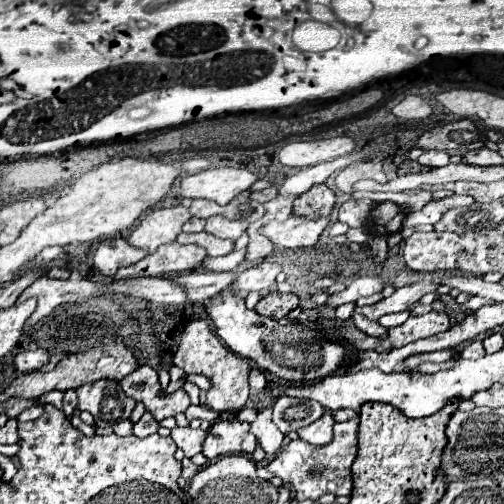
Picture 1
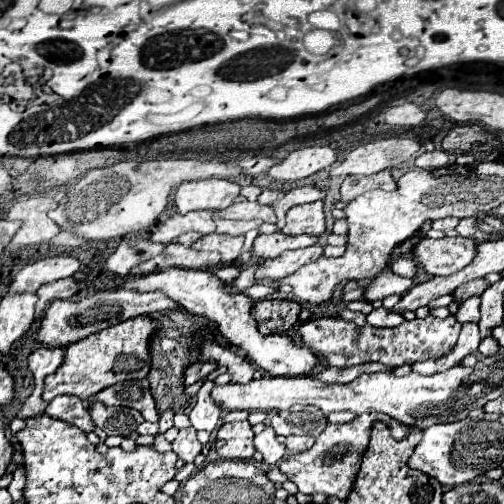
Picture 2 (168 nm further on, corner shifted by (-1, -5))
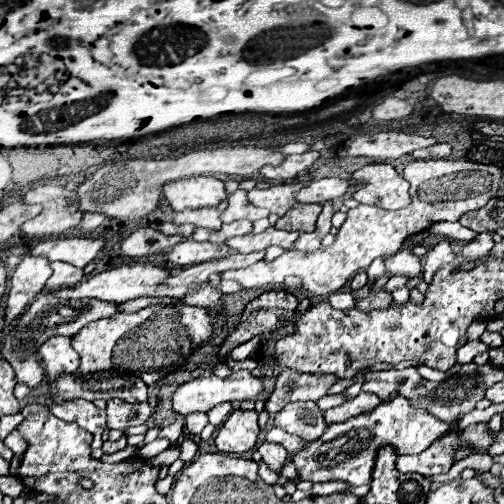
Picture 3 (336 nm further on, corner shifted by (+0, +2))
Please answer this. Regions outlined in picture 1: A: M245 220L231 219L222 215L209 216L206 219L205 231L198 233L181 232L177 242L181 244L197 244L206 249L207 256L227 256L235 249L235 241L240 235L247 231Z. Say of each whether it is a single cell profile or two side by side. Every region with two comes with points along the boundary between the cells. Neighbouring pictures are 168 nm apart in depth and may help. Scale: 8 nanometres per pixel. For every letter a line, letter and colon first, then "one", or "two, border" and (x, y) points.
A: two, border (204, 231), (217, 237), (231, 238), (234, 241)

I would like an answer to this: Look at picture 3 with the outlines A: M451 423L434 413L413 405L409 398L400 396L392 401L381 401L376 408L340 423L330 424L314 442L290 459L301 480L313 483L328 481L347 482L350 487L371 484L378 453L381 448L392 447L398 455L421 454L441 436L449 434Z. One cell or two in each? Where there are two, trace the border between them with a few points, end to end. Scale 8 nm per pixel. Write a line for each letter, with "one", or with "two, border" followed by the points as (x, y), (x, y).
A: one

